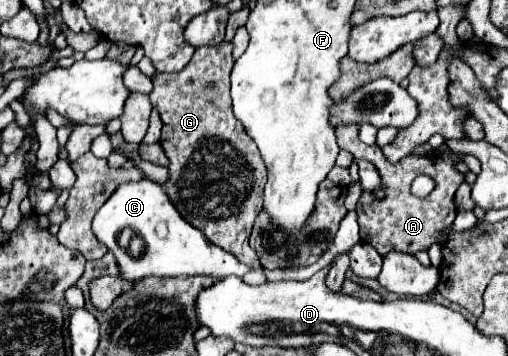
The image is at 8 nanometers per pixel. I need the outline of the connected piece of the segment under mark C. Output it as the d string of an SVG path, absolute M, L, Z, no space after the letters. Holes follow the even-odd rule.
M143 178L141 182L127 182L121 184L117 192L97 210L93 218L93 234L101 244L107 246L109 252L115 254L119 274L123 280L143 280L149 276L213 276L223 278L229 274L243 276L249 268L241 264L233 254L225 252L219 246L213 246L213 242L207 240L207 236L189 224L171 204L167 192L163 186L151 182L149 178ZM123 228L131 228L137 232L145 242L145 252L139 258L133 258L129 252L117 252L121 250L117 246L117 236Z

